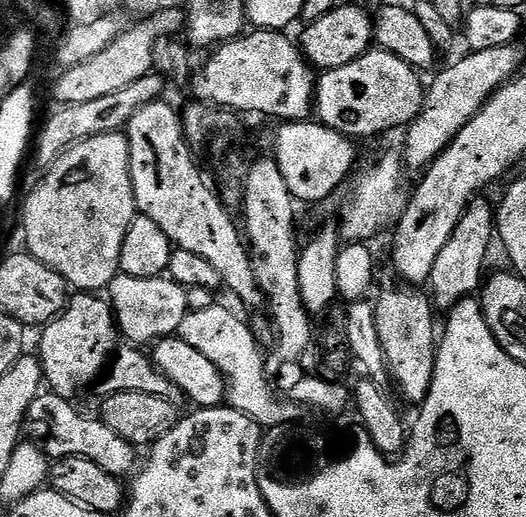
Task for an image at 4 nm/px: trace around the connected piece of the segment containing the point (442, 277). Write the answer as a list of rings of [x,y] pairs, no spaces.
[[[483,199],[472,201],[470,207],[462,214],[458,226],[454,226],[454,234],[450,234],[446,246],[442,246],[442,254],[434,258],[434,270],[430,270],[428,284],[430,289],[432,288],[430,299],[441,313],[447,314],[458,302],[481,291],[482,281],[486,276],[484,263],[488,260],[492,240],[494,244],[494,237],[497,235],[493,205],[488,205]]]

